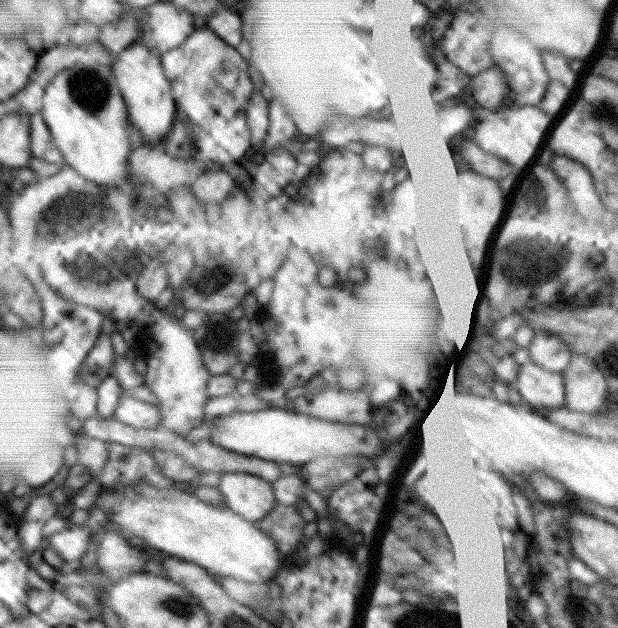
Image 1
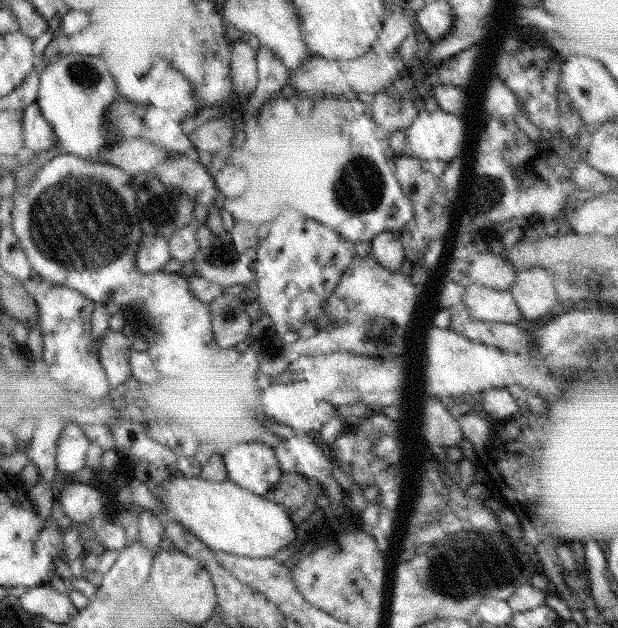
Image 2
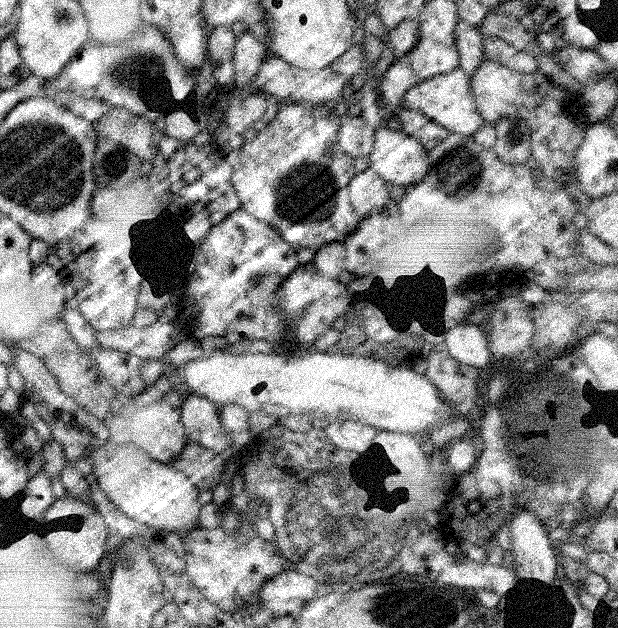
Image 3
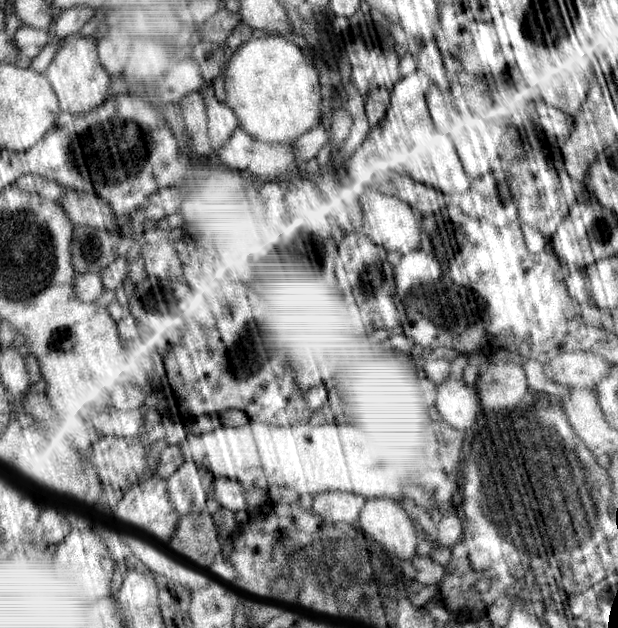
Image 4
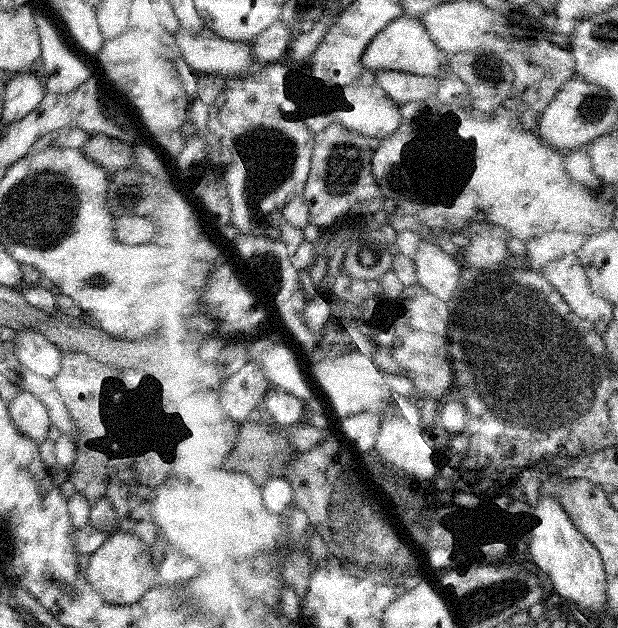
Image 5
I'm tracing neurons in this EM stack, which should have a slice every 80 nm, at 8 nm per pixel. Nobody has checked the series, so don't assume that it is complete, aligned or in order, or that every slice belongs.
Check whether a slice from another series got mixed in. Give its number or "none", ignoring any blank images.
none

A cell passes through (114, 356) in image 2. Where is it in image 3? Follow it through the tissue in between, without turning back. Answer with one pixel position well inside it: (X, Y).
(48, 291)

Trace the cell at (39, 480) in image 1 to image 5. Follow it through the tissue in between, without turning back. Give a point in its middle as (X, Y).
(27, 413)

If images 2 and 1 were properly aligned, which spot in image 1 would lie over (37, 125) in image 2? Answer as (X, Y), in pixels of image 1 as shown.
(40, 135)

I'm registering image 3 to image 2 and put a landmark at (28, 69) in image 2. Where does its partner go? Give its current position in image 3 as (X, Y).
(14, 5)

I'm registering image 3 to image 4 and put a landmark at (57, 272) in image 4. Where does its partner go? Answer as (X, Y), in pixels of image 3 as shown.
(81, 185)

